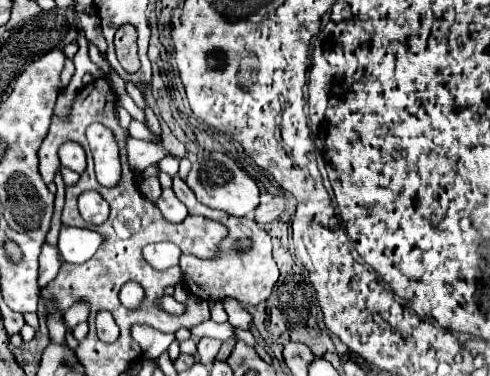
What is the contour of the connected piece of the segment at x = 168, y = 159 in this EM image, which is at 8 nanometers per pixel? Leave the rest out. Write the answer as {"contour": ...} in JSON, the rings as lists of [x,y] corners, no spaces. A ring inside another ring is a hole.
{"contour":[[[169,154],[169,156],[165,156],[165,158],[159,162],[159,168],[161,168],[161,172],[167,172],[167,174],[175,176],[177,170],[179,170],[179,158],[173,156],[173,154]]]}

